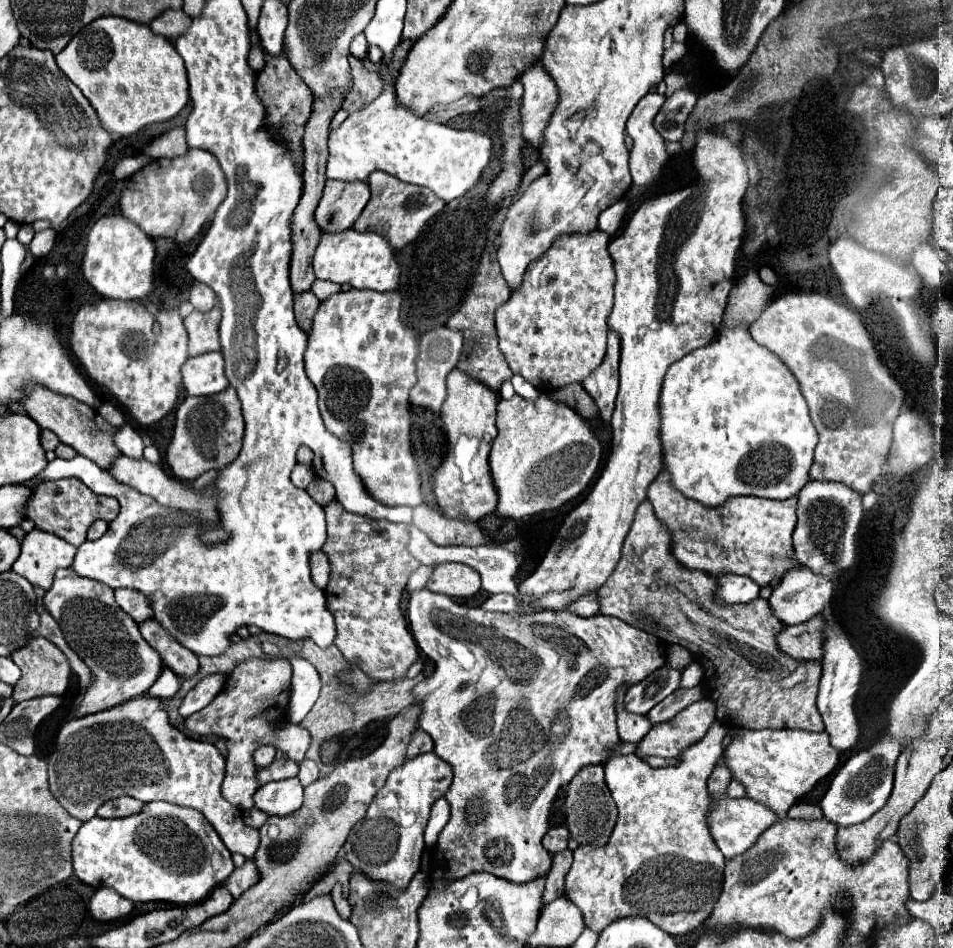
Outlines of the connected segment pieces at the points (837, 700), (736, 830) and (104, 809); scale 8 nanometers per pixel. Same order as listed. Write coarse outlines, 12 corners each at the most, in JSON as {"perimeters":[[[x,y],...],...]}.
{"perimeters":[[[836,627],[826,637],[818,711],[830,745],[860,735],[854,697],[862,661]],[[724,761],[708,781],[718,801],[708,825],[726,859],[750,849],[778,817],[764,805],[724,797]],[[116,797],[100,805],[98,817],[114,819],[140,813],[142,801]]]}

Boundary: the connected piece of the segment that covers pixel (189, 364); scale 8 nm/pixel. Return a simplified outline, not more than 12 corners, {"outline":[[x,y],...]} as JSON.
{"outline":[[222,353],[190,357],[182,365],[188,395],[228,387]]}

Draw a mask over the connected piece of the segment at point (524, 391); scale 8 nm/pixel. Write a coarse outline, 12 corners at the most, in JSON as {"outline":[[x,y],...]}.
{"outline":[[514,375],[516,393],[522,397],[536,397],[536,387],[522,375]]}

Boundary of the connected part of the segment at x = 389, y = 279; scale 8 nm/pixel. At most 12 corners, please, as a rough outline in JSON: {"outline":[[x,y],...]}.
{"outline":[[322,233],[318,279],[392,291],[400,263],[380,233]]}

